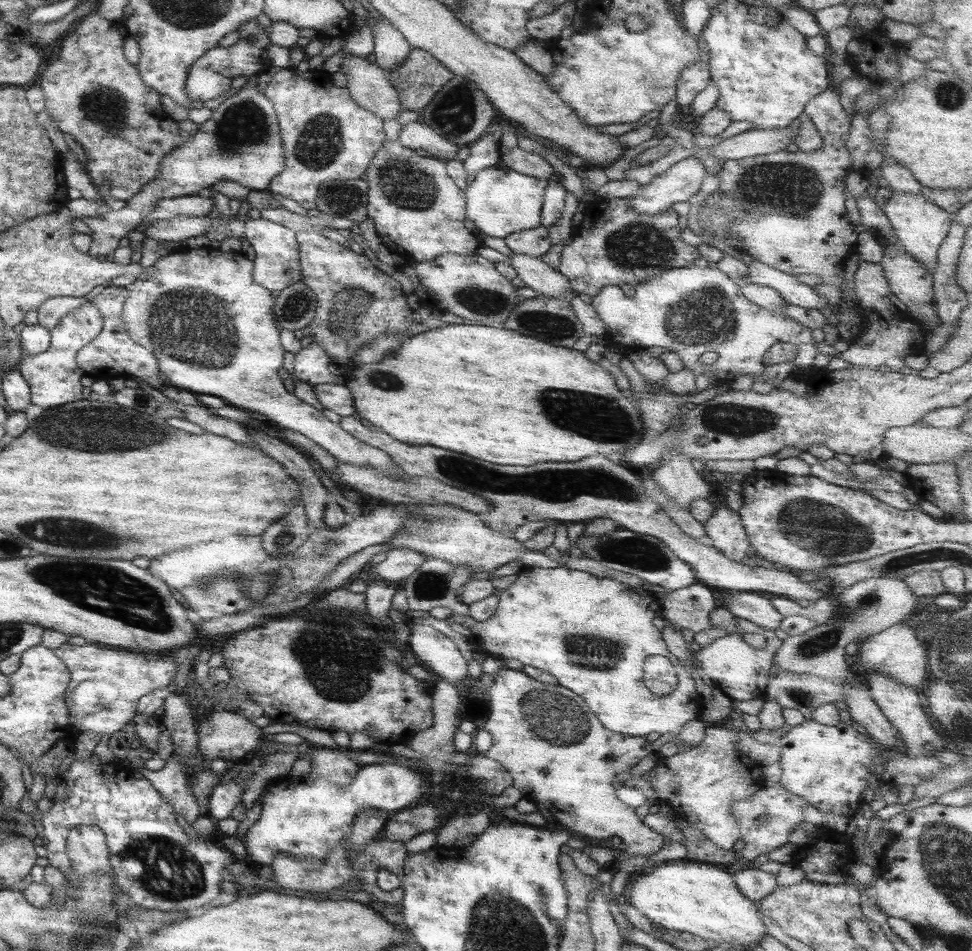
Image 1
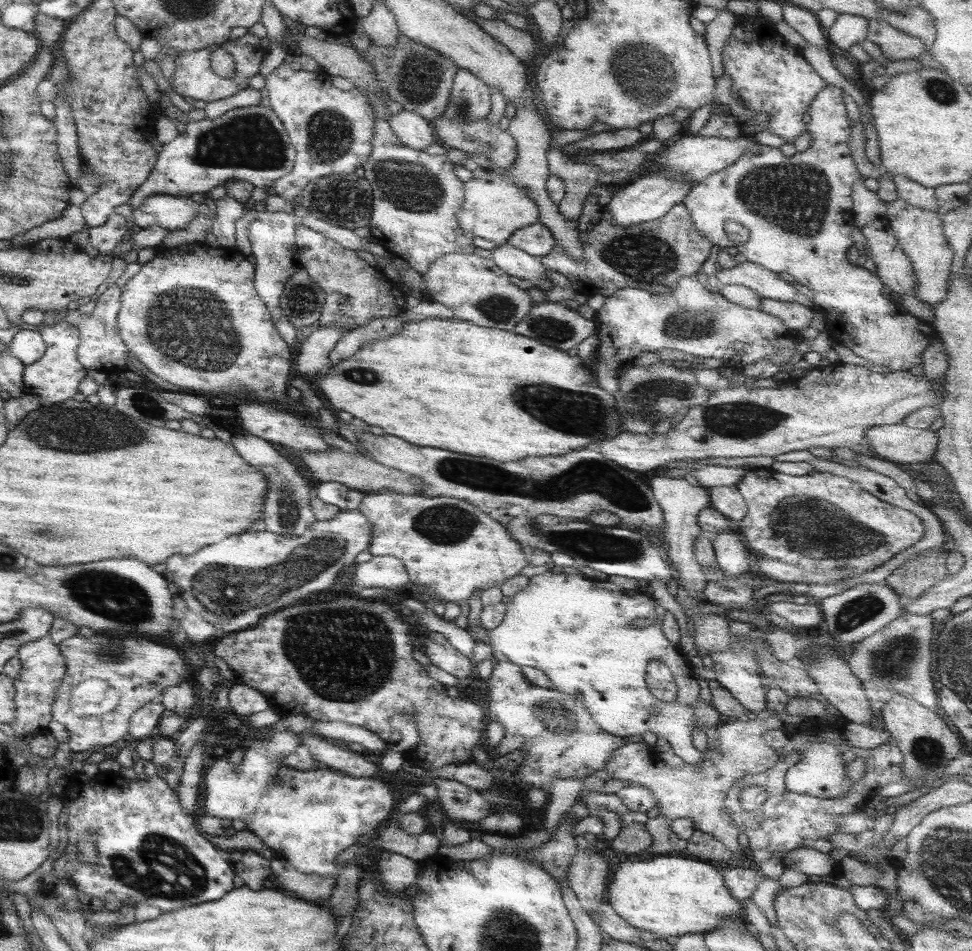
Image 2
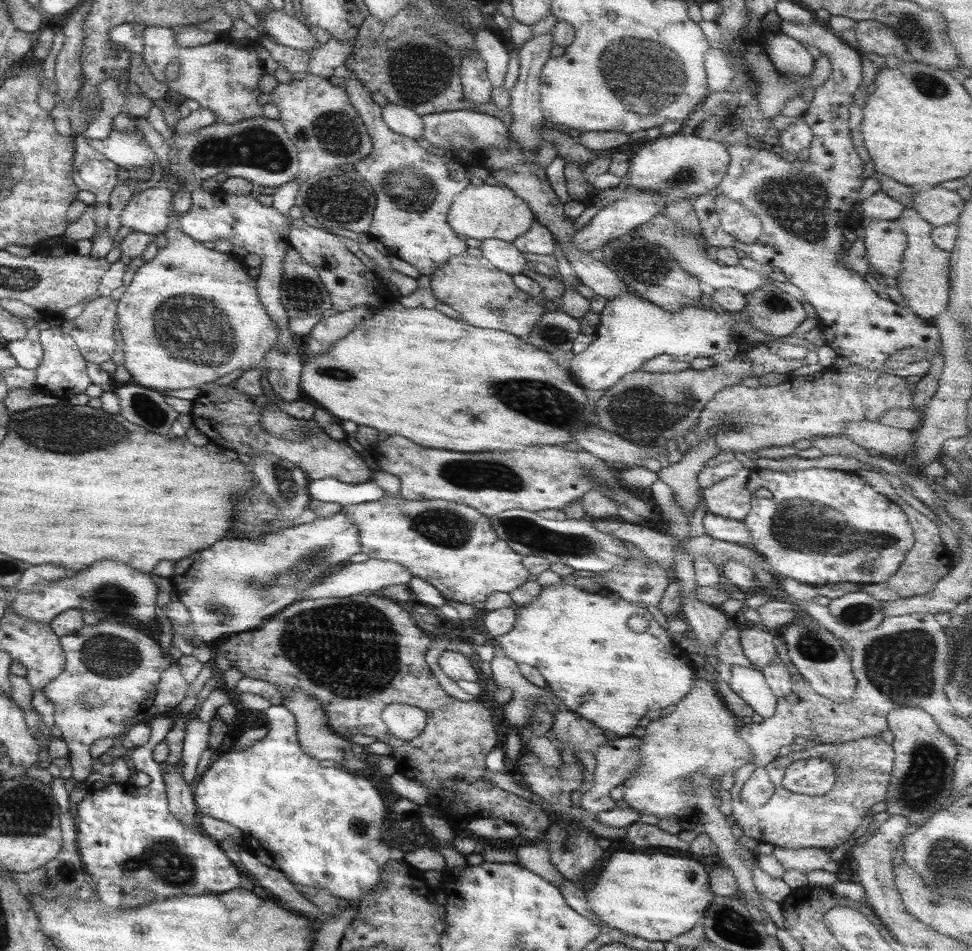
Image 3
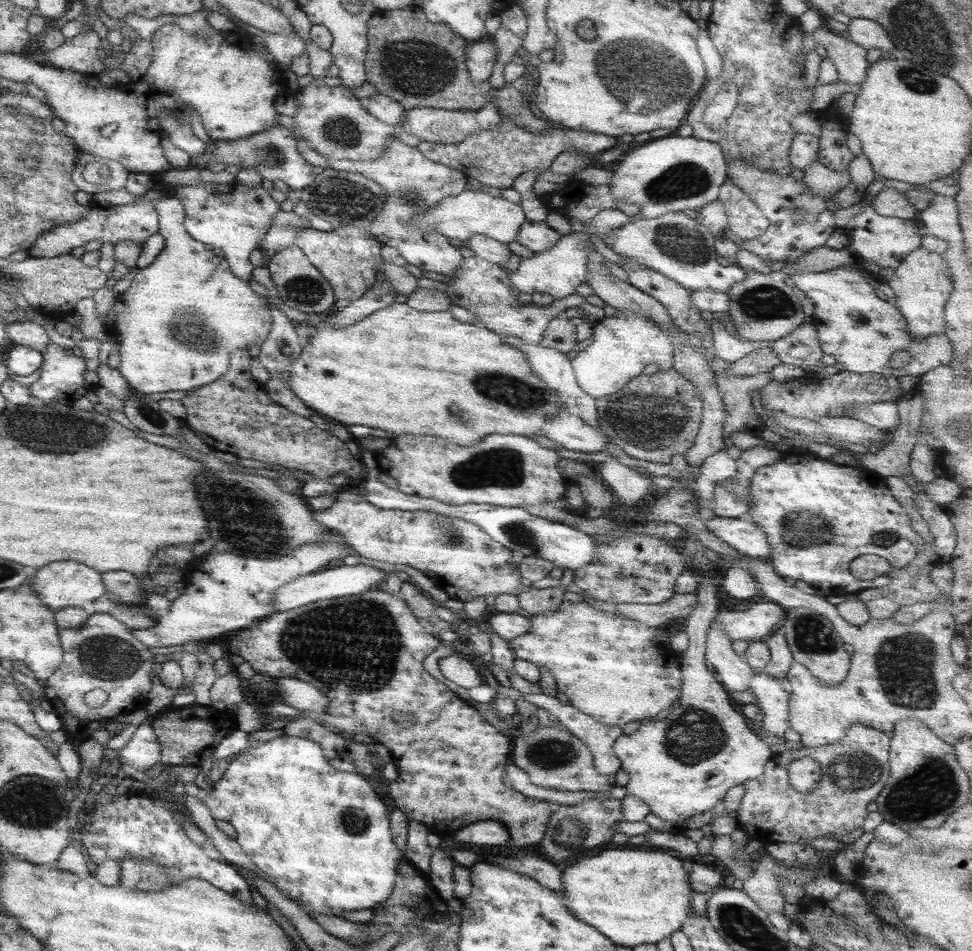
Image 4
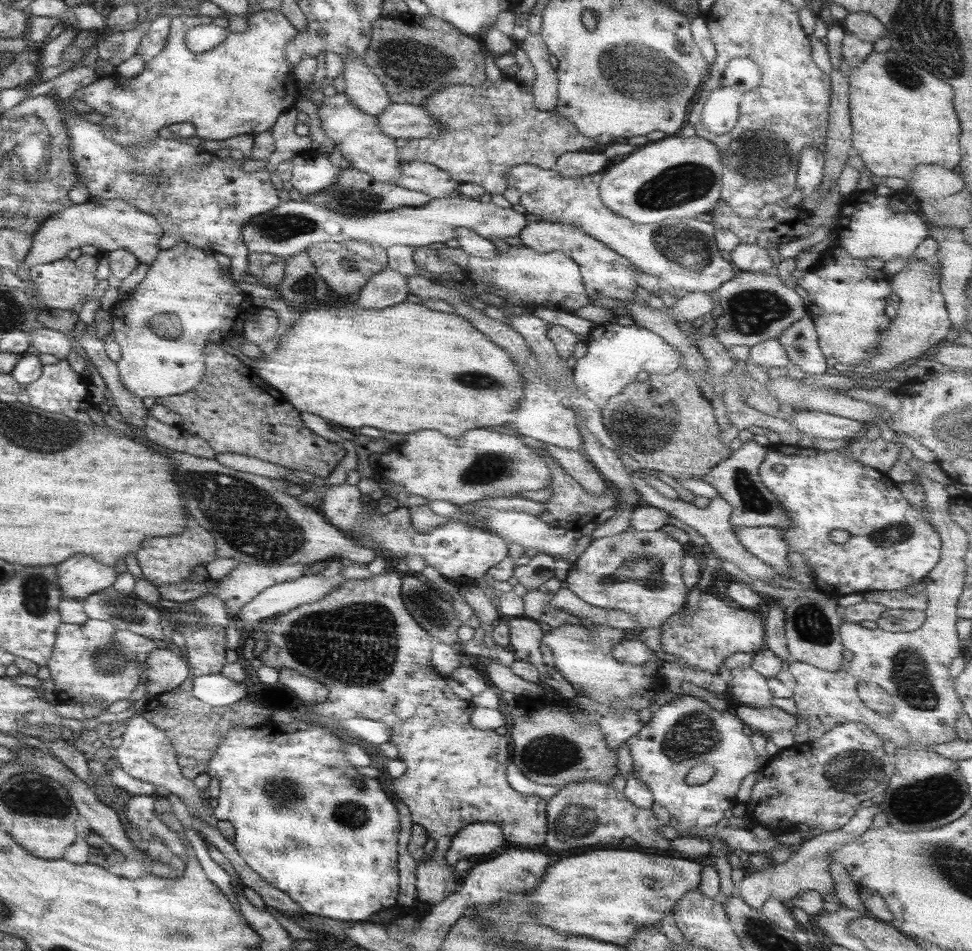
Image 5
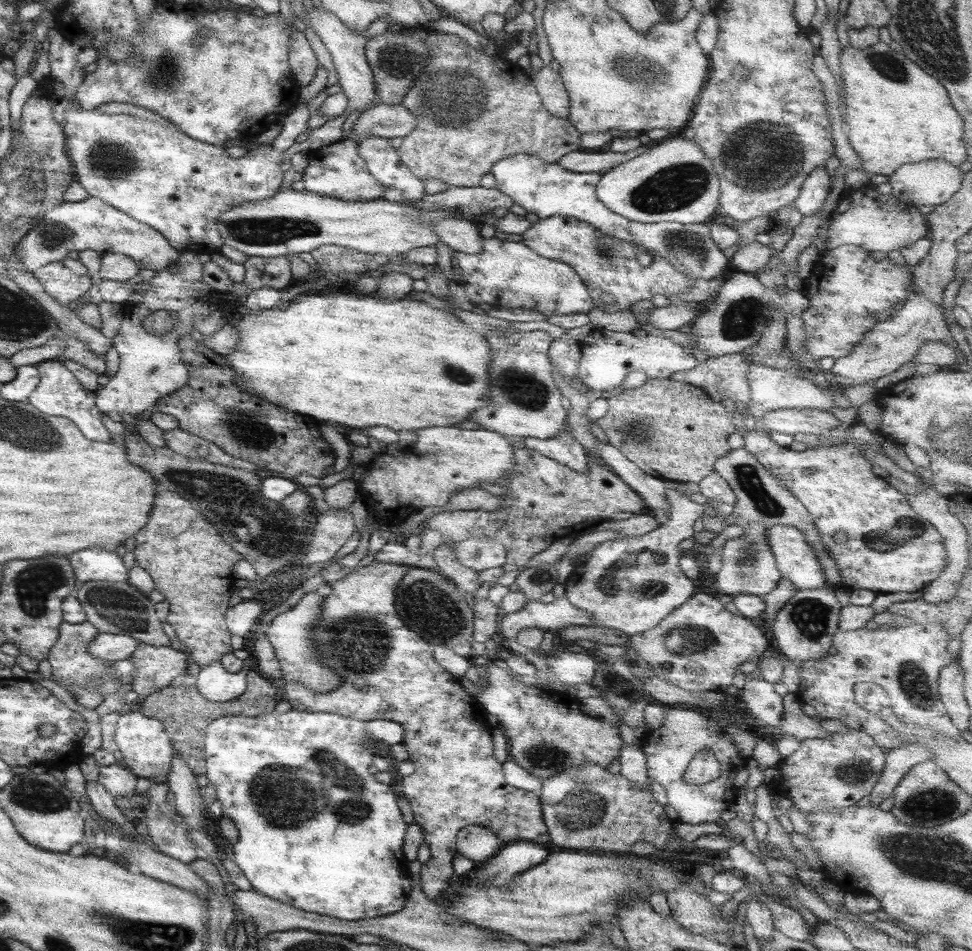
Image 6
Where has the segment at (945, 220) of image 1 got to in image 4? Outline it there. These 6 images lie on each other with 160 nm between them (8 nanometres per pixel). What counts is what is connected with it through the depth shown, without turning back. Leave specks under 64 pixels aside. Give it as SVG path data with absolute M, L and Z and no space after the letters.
M917 248L903 257L894 269L894 276L886 282L895 294L892 303L904 318L911 340L921 340L943 332L942 312L952 286L947 264L943 264L941 258L936 252Z

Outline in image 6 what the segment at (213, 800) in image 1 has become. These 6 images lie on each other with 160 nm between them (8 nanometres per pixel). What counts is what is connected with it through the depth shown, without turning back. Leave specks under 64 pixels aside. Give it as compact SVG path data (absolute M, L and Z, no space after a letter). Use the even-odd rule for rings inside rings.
M274 710L265 715L255 717L223 716L213 720L204 731L203 758L205 770L203 776L214 786L214 793L217 802L221 807L221 813L229 818L238 837L235 844L232 844L232 861L237 865L240 872L248 880L251 888L259 894L288 904L297 910L312 912L338 918L339 920L365 920L369 918L382 917L397 912L405 902L410 893L410 874L408 873L408 860L402 853L402 842L406 832L405 822L399 806L397 806L396 790L386 784L379 783L373 778L367 766L372 763L372 753L365 743L370 743L366 736L367 722L363 723L357 719L343 718L342 715L323 712L299 712L290 710L285 714L277 714ZM323 816L323 842L315 842L315 846L323 848L323 854L315 854L317 858L303 858L303 860L287 860L287 858L275 858L275 842L269 842L269 838L275 838L275 834L269 836L269 828L283 830L283 828L297 828L301 822L307 820L321 820Z

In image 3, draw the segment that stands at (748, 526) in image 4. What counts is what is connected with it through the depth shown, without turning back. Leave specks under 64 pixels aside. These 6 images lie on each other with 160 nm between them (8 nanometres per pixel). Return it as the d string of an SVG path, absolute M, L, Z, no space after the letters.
M706 512L702 518L702 525L704 534L711 536L716 541L735 543L752 549L750 534L742 521L729 520Z

